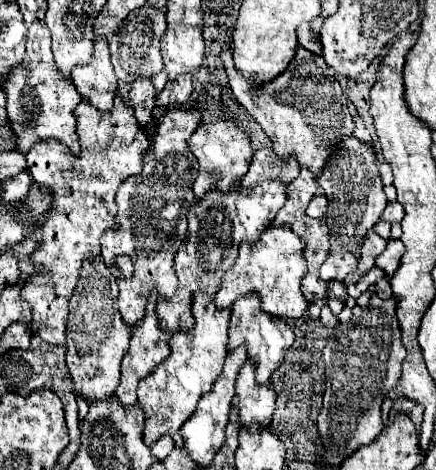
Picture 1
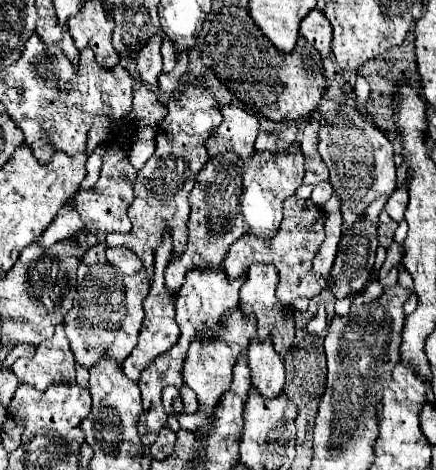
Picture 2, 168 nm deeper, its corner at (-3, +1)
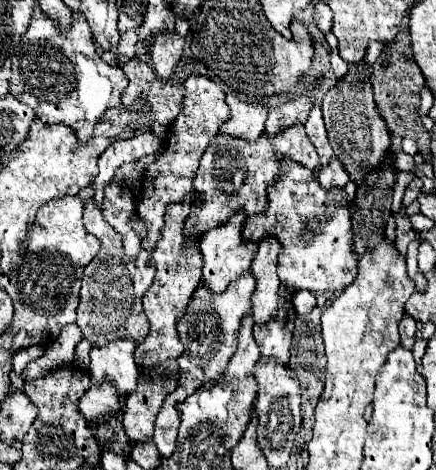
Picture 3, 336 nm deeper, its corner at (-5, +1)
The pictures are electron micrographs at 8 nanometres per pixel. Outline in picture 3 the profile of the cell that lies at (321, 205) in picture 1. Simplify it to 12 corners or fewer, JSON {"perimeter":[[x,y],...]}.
{"perimeter":[[330,159],[322,169],[320,185],[344,187],[350,181],[342,161]]}

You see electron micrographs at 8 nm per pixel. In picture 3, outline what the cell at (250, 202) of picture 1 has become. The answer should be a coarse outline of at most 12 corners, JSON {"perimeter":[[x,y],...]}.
{"perimeter":[[304,125],[254,143],[216,135],[194,177],[204,195],[184,225],[194,241],[238,209],[266,209],[282,153],[308,169],[320,157]]}

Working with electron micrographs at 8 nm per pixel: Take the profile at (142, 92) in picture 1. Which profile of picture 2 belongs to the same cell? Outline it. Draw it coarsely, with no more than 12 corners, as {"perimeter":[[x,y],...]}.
{"perimeter":[[156,35],[136,57],[140,81],[158,87],[162,73],[160,45]]}

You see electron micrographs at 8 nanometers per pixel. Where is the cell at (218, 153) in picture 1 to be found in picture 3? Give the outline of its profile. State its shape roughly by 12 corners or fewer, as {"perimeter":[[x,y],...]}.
{"perimeter":[[226,97],[230,119],[220,133],[256,141],[268,107]]}

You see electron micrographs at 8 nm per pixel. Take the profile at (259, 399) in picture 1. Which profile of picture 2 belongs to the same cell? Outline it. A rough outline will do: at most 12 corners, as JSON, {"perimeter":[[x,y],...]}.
{"perimeter":[[272,341],[248,345],[252,387],[260,397],[278,397],[284,359]]}

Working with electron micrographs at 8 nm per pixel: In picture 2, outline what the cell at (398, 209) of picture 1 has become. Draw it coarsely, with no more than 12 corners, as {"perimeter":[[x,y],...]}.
{"perimeter":[[406,187],[396,189],[386,201],[384,211],[396,221],[404,221],[408,205]]}

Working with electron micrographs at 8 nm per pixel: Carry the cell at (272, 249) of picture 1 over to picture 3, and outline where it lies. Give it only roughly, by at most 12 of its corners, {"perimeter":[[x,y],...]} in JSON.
{"perimeter":[[284,161],[242,237],[282,243],[278,277],[342,291],[356,277],[350,201]]}

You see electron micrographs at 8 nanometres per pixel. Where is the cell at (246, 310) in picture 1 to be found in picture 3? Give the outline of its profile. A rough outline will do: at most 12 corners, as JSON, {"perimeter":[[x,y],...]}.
{"perimeter":[[264,237],[252,261],[252,315],[266,325],[278,311],[276,237]]}

